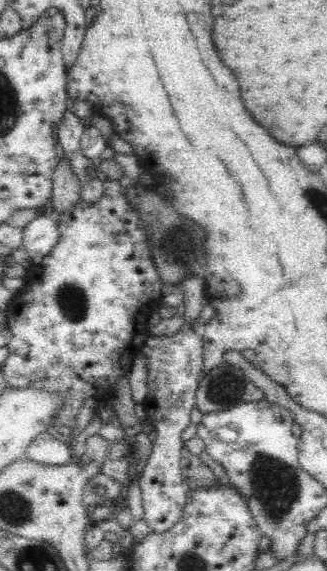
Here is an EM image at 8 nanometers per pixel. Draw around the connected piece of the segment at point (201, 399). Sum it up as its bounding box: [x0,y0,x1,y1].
[196,361,263,415]

